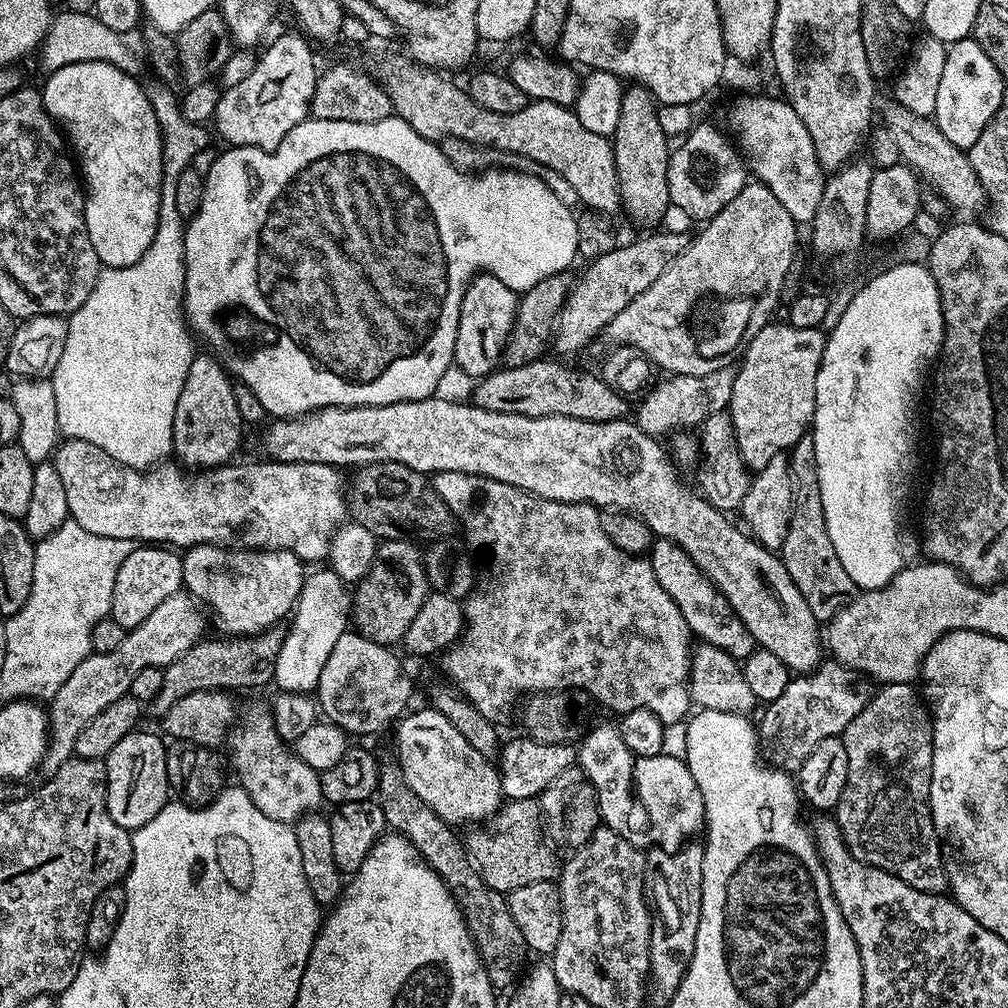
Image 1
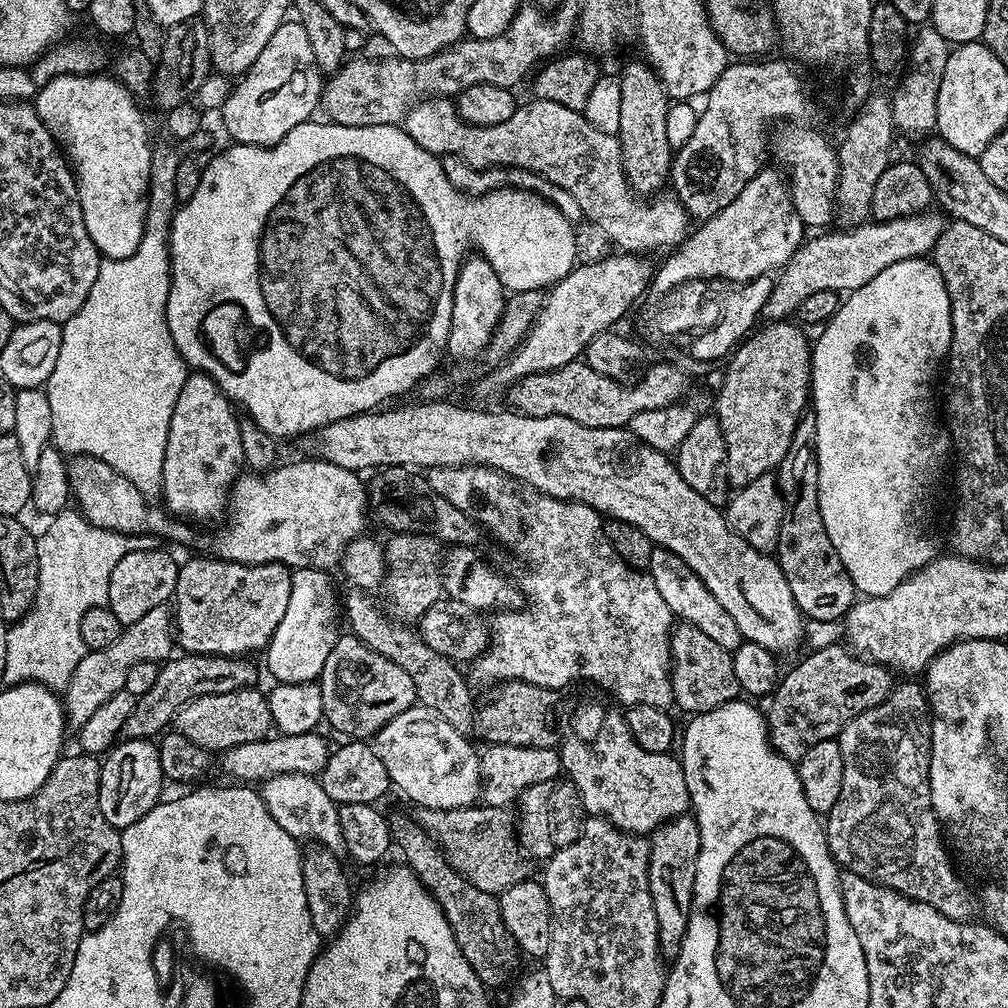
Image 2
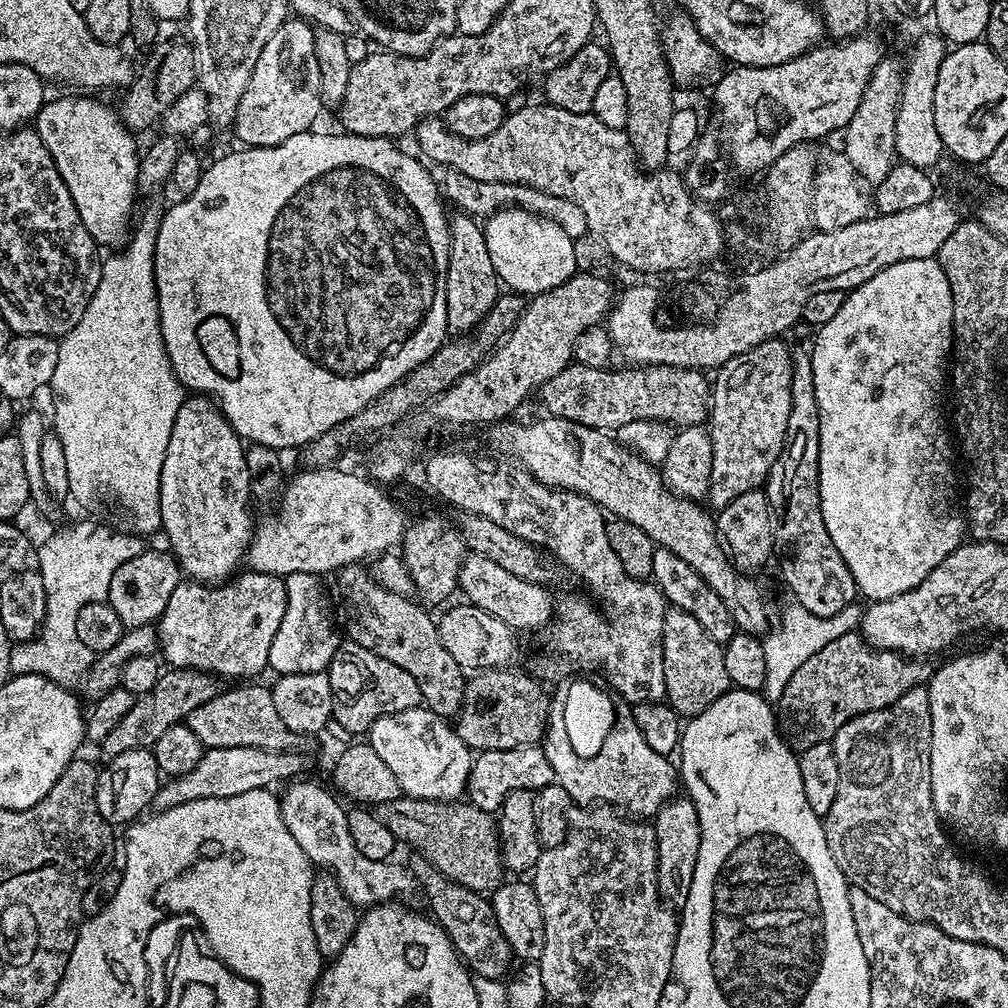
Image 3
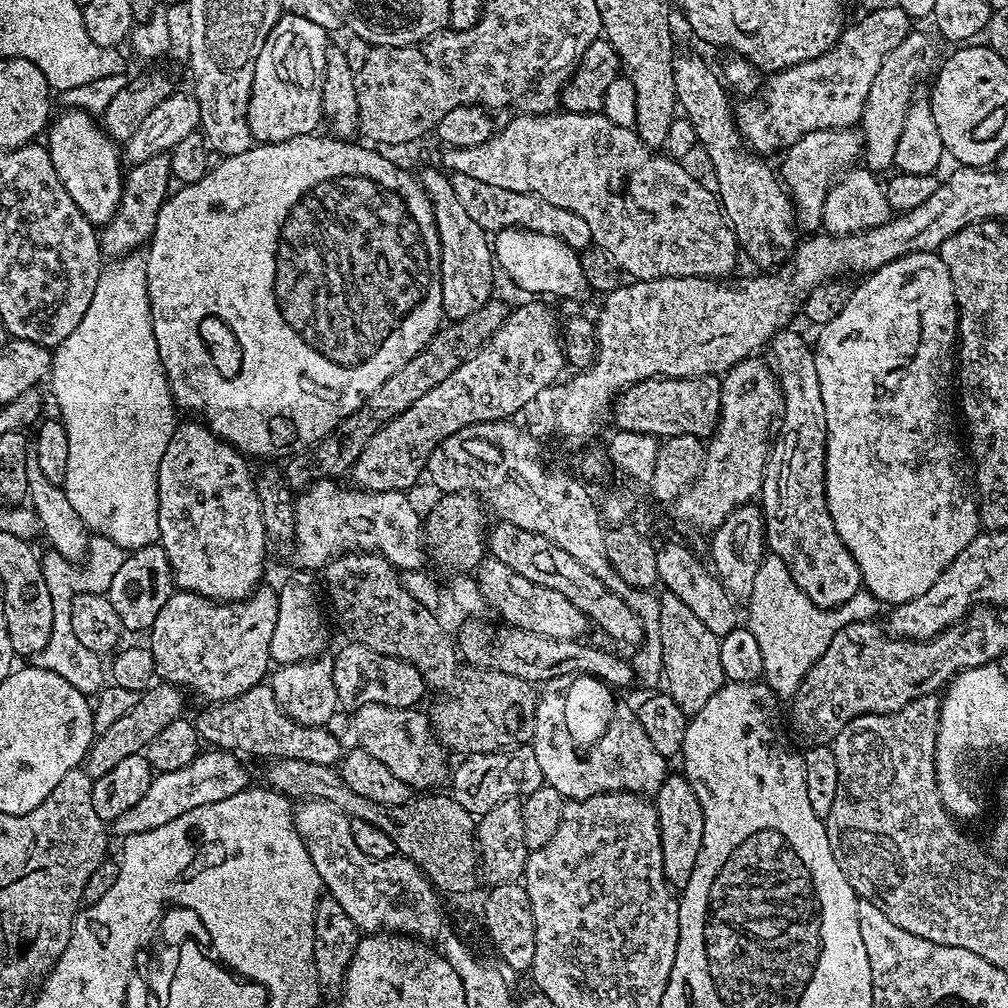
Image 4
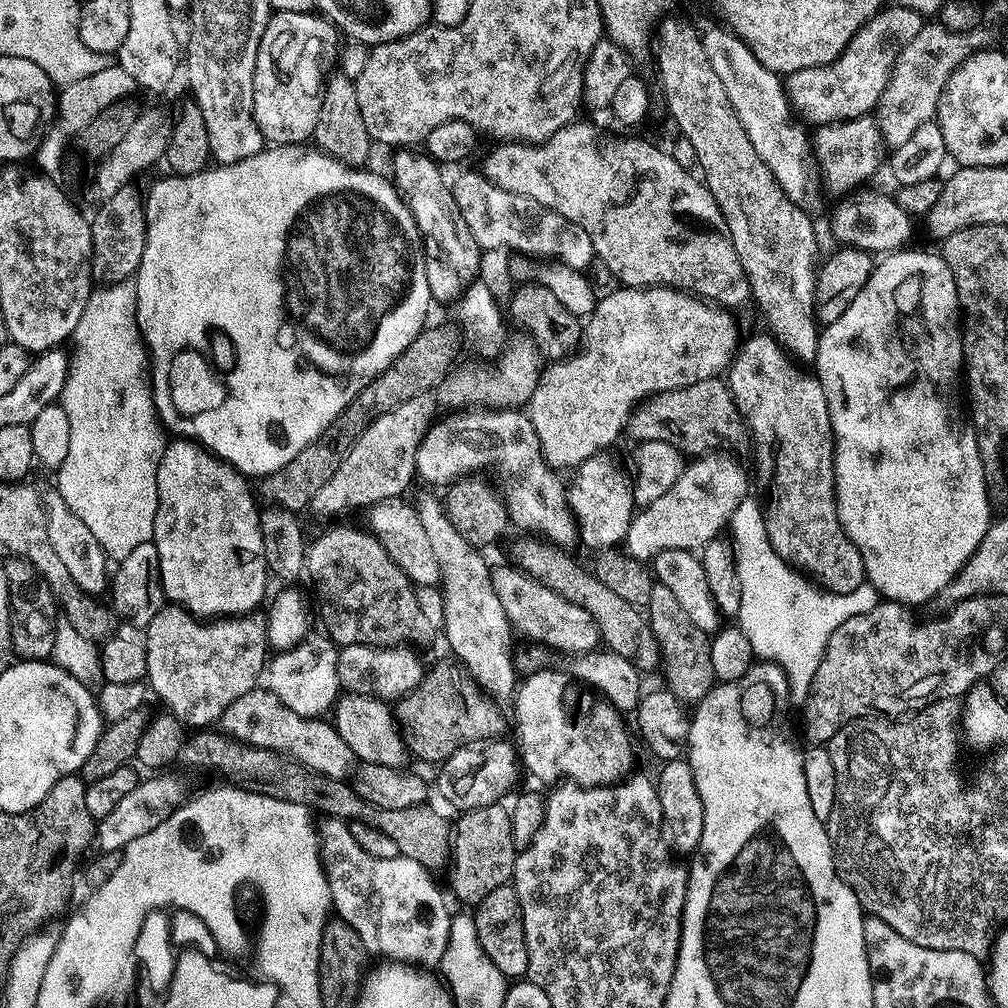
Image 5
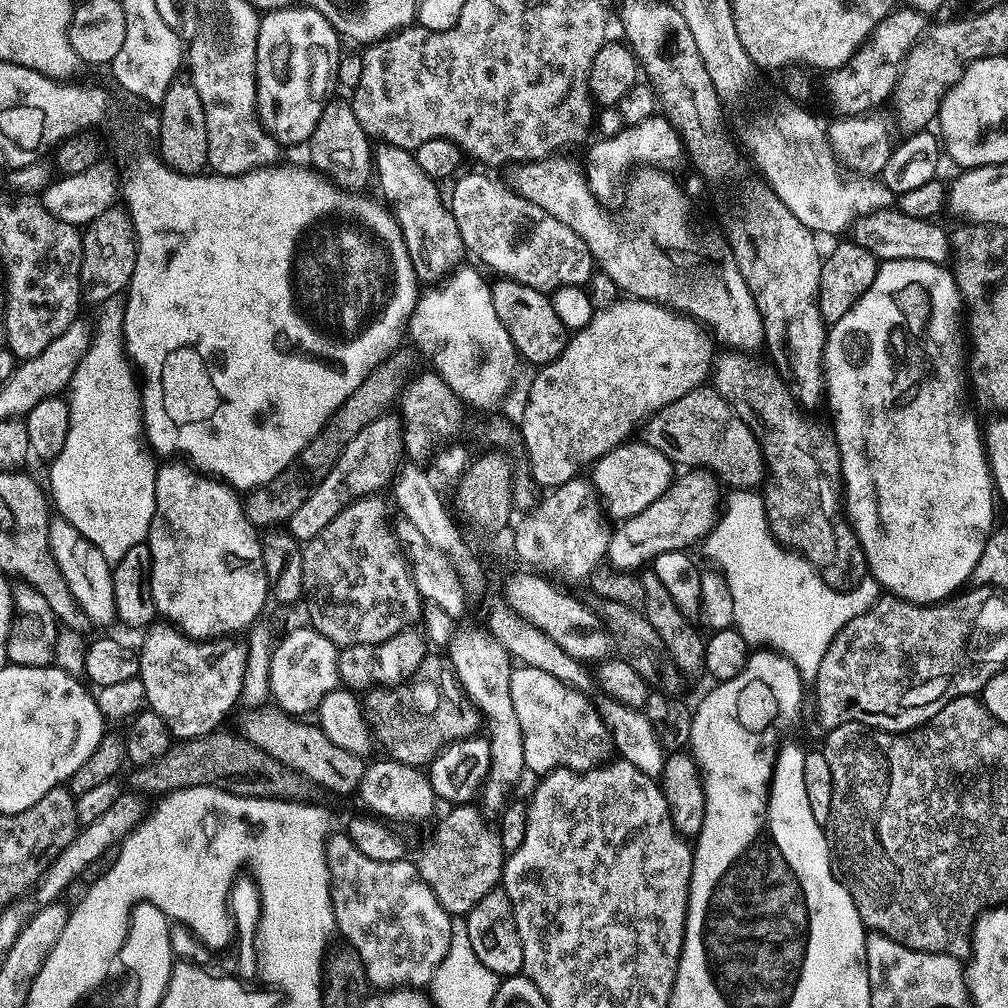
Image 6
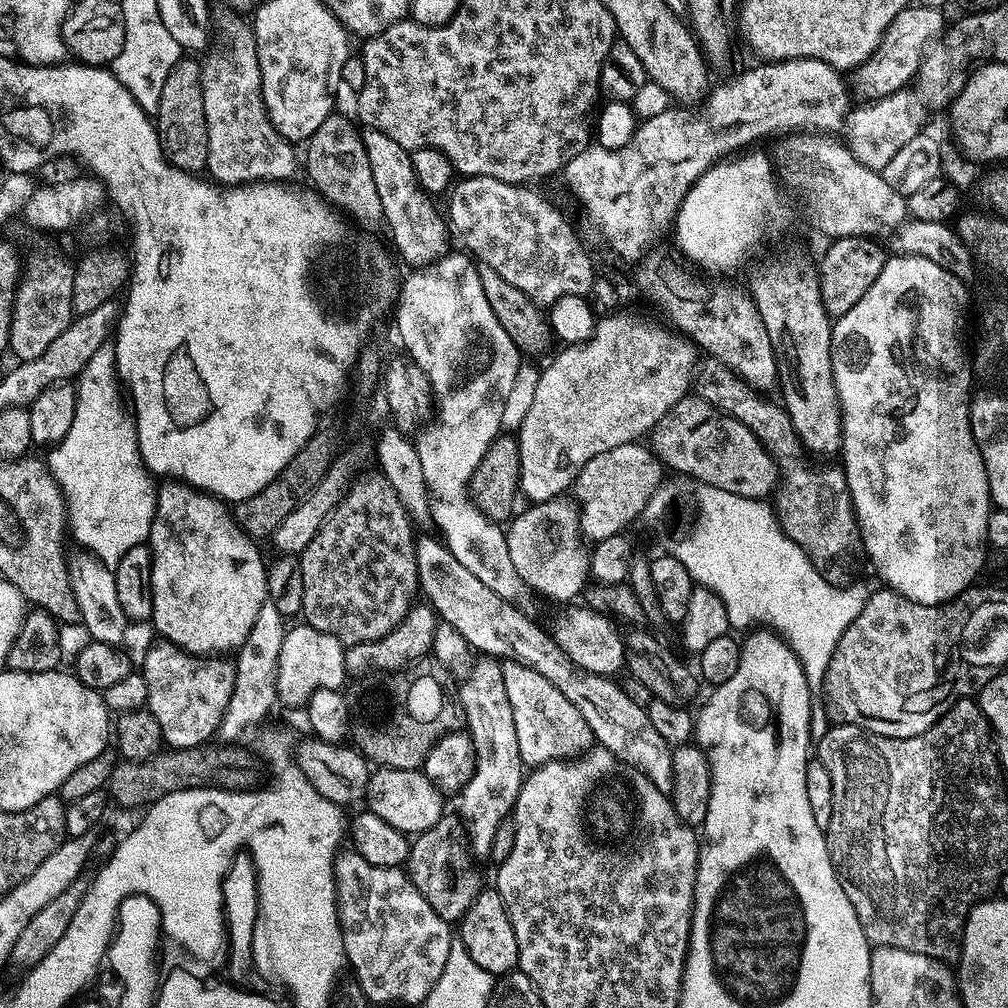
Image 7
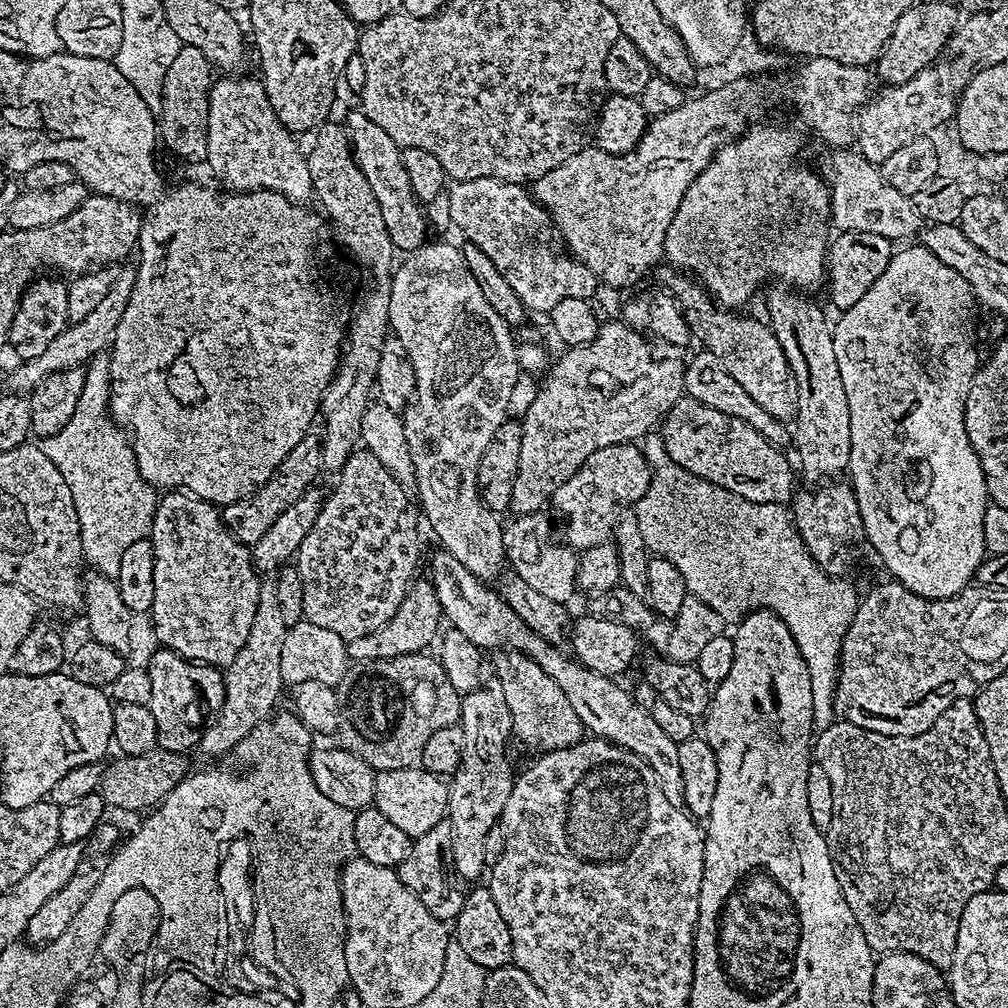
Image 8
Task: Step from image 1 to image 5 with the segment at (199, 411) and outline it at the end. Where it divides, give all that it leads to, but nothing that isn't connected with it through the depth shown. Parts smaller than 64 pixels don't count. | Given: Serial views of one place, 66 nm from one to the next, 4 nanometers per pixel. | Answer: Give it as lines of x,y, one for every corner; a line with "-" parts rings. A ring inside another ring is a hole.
176,438
173,441
165,447
158,462
158,510
154,514
151,538
158,550
165,601
179,604
197,618
227,618
257,611
265,603
264,591
268,588
270,573
259,526
261,509
248,489
249,481
244,473
219,460
195,440

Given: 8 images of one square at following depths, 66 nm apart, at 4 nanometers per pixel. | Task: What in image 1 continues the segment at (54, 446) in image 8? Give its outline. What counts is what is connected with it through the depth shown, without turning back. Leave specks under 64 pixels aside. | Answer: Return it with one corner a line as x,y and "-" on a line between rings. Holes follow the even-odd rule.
134,262
134,266
101,271
86,302
67,317
66,346
62,346
62,358
58,358
58,366
54,366
50,377
59,435
90,442
111,460
141,470
159,465
173,455
174,406
178,394
182,394
182,382
186,382
186,370
194,355
193,337
182,313
184,276
164,276
164,272
154,276
146,270
150,268

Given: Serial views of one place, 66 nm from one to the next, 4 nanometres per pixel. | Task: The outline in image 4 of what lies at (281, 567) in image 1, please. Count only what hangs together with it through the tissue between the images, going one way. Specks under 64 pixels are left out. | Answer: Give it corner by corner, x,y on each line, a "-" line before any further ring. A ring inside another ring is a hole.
257,587
244,600
231,602
207,600
193,592
173,591
166,606
158,610
158,618
154,618
150,629
150,647
154,654
157,677
161,681
175,684
181,690
189,693
192,691
194,695
201,696
204,702
238,698
238,694
246,694
246,690
262,683
270,672
270,638
274,638
274,626
278,620
277,589
264,587

